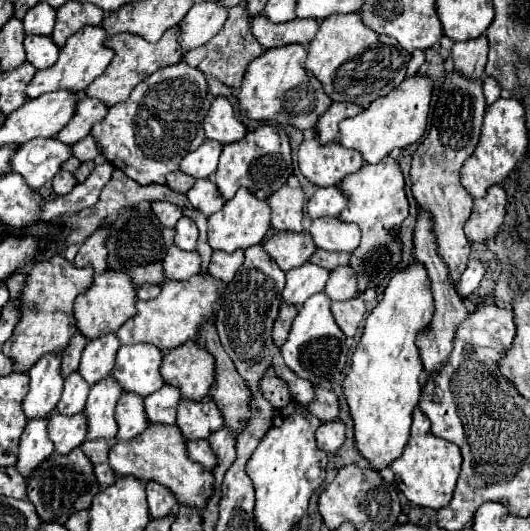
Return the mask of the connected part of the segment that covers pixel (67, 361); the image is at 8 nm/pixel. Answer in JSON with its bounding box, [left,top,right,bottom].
[61,333,87,377]

